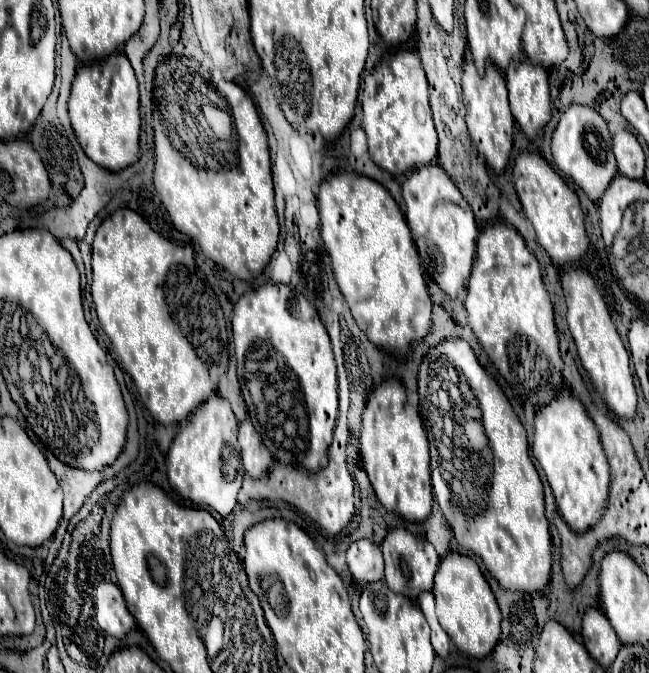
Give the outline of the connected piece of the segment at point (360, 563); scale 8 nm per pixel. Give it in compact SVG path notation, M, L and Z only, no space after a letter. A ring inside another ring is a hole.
M353 541L347 549L347 563L355 583L375 583L383 579L383 555L373 541Z

